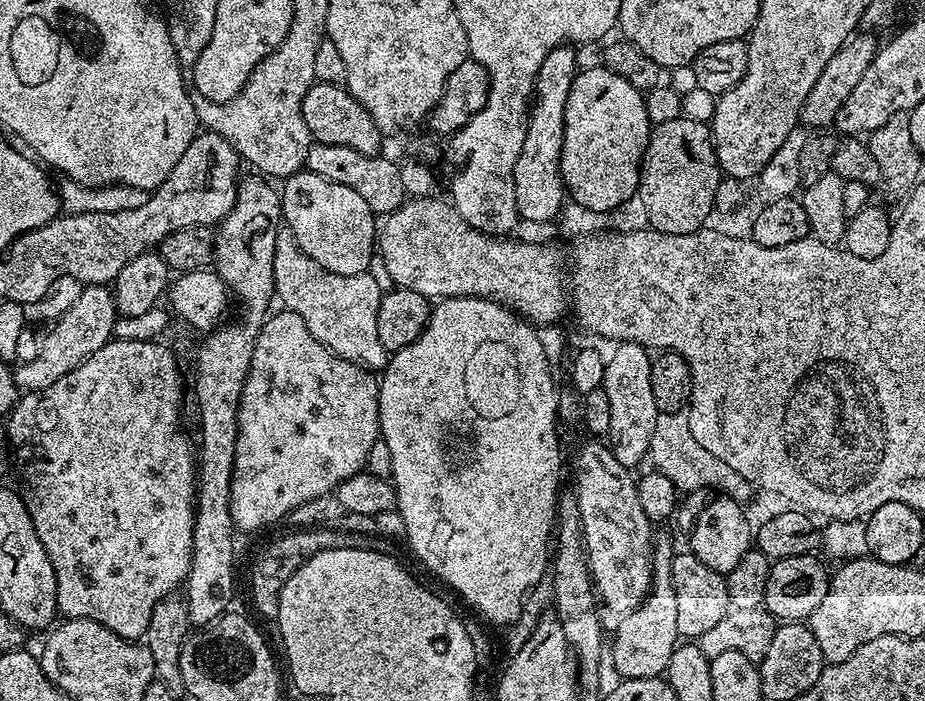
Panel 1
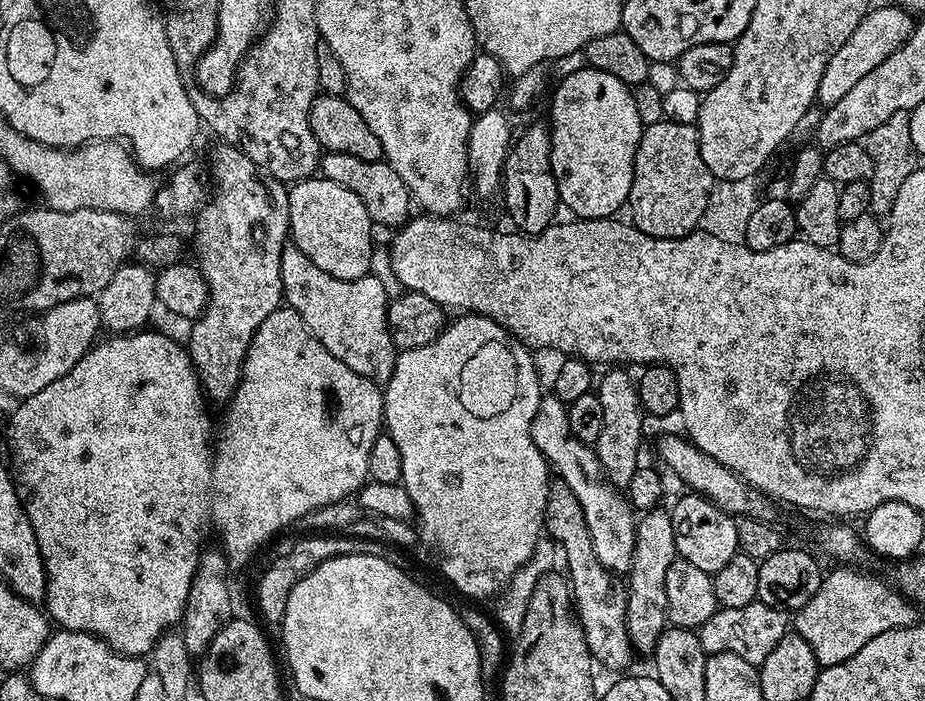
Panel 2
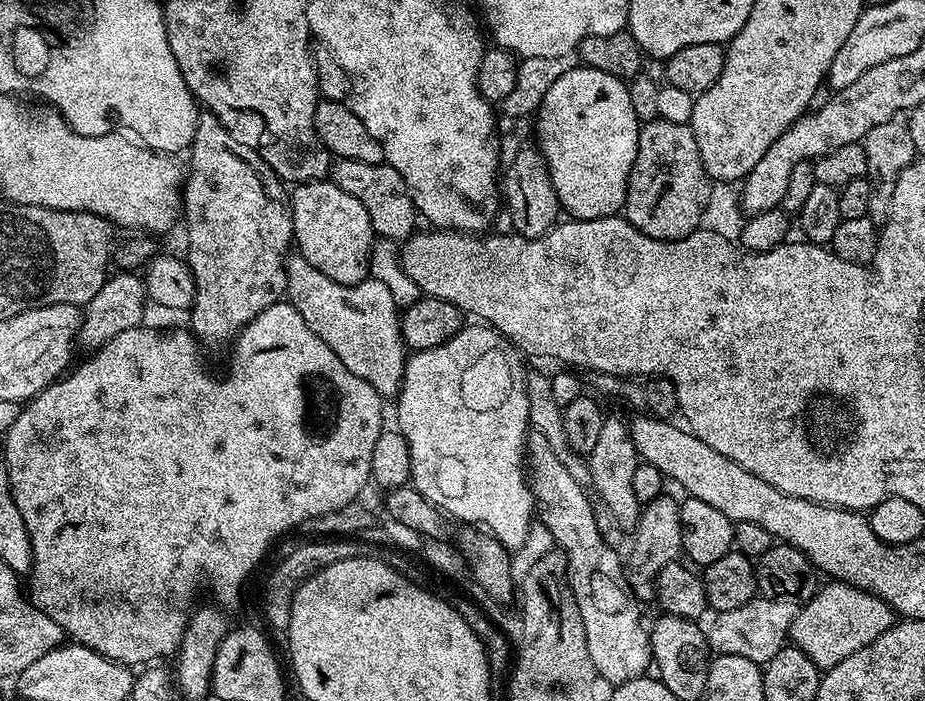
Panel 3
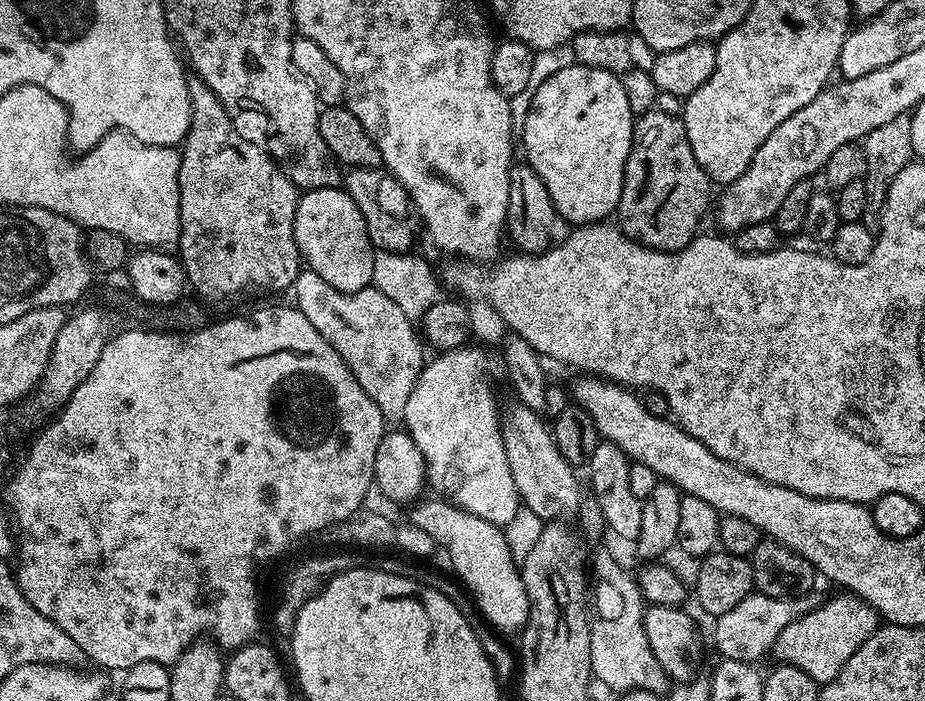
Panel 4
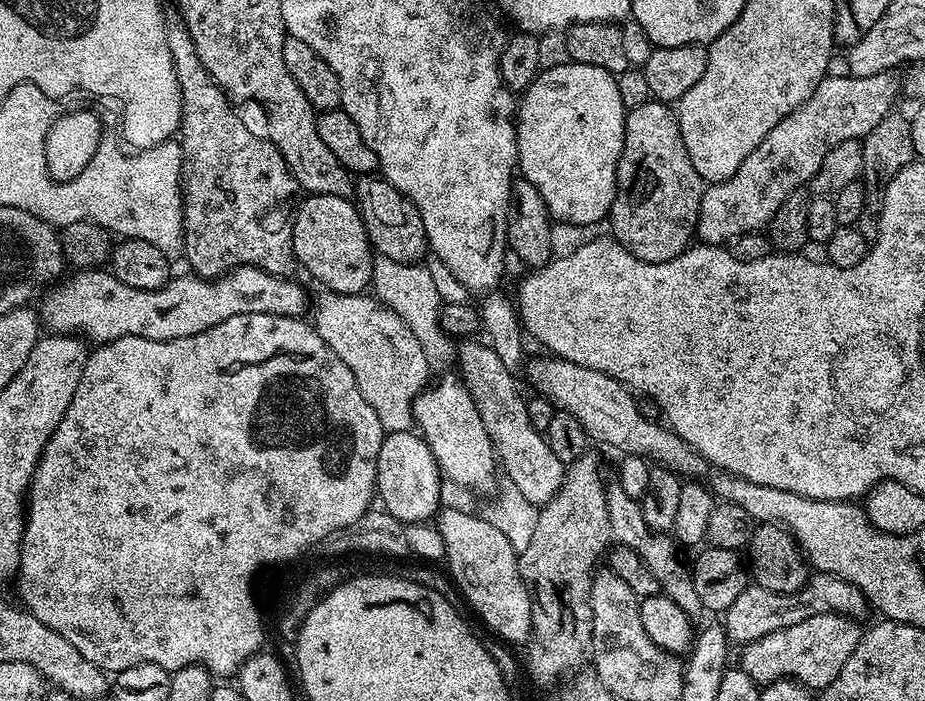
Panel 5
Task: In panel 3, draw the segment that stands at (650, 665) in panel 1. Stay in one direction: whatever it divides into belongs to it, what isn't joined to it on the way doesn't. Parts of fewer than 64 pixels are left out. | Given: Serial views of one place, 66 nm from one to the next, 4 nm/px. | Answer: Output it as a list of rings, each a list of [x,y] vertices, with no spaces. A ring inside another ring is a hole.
[[[661,494],[650,503],[643,505],[634,531],[631,533],[632,545],[628,548],[628,558],[623,561],[623,574],[628,586],[640,602],[655,601],[656,575],[662,566],[677,559],[682,552],[682,522],[677,497]]]

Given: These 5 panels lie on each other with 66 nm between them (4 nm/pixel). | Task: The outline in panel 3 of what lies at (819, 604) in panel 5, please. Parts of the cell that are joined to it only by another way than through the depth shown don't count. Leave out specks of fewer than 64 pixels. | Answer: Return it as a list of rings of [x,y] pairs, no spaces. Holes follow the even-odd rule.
[[[757,598],[738,606],[738,610],[717,612],[711,617],[712,625],[706,628],[709,649],[716,654],[738,654],[738,658],[750,658],[750,662],[761,666],[768,664],[786,646],[797,611],[795,600]]]

